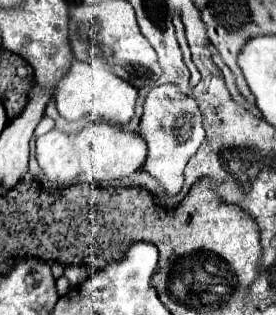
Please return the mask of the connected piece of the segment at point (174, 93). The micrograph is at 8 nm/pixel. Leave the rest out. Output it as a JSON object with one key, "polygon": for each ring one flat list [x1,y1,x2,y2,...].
{"polygon":[[176,84,156,86,148,92,144,100,144,114,138,132,148,144,148,158,144,170,150,172,164,186,166,194,178,194,184,182,184,168,204,140,202,114,198,102,192,96,184,94]]}

